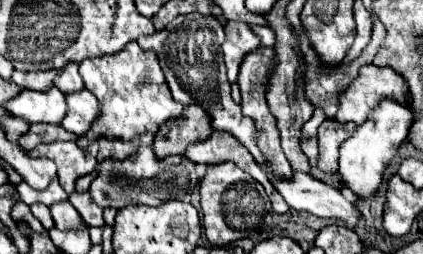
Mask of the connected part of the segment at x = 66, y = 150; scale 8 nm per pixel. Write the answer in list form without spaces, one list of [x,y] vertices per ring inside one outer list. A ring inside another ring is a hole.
[[[98,140],[90,142],[86,150],[78,148],[76,142],[52,142],[46,146],[36,146],[28,152],[30,158],[48,158],[58,168],[58,180],[66,194],[74,192],[76,178],[90,174],[96,168]]]

